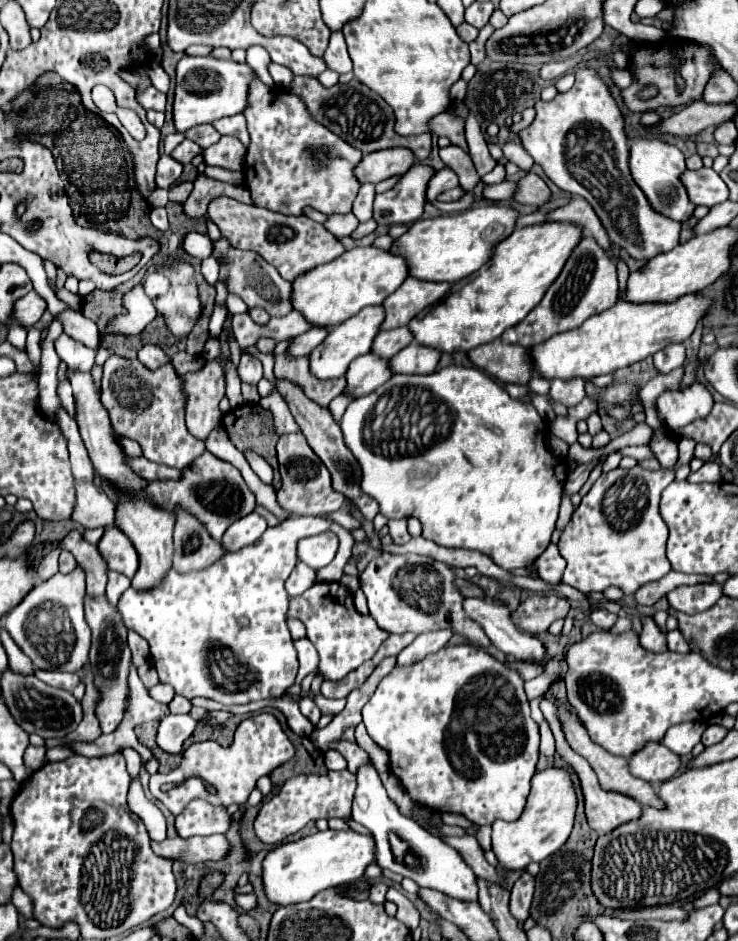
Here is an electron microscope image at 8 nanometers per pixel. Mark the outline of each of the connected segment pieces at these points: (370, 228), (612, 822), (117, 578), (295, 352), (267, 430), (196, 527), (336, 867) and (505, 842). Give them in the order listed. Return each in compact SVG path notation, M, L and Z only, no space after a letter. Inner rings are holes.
M371 218L365 223L360 223L357 229L350 236L354 239L360 239L375 231L377 227L377 222Z
M545 697L539 701L539 707L541 707L541 713L545 715L545 719L547 719L547 723L551 725L551 731L553 731L553 735L555 735L557 753L577 771L577 775L579 775L579 779L581 779L581 789L583 789L583 795L585 795L585 815L587 815L589 827L603 835L603 833L607 833L607 831L611 831L611 829L615 829L615 827L619 827L619 825L623 825L623 823L629 823L629 821L639 819L639 815L641 815L641 805L639 805L635 799L627 797L627 795L603 791L603 789L599 787L599 781L597 781L595 771L591 771L591 765L567 745L565 735L563 735L563 731L561 731L561 723L559 723L559 719L557 719L557 707L555 707L551 701L547 701Z
M109 571L109 583L107 583L107 599L117 605L119 597L123 591L127 591L131 585L131 579L127 579L125 575L119 575L115 571Z
M311 327L307 333L295 337L295 341L289 347L289 353L293 357L301 357L301 355L309 355L319 343L323 343L323 339L329 335L327 327Z
M241 405L223 417L223 427L241 453L247 449L261 455L273 469L277 469L275 443L277 435L259 405Z
M175 507L173 543L173 567L183 573L205 569L227 553L227 549L223 549L221 543L211 539L203 523L199 523L193 515L187 515L183 507Z
M319 831L315 835L303 837L293 843L283 843L275 847L263 861L263 883L267 897L277 905L291 905L313 899L319 891L325 891L329 887L339 887L345 883L353 883L363 877L365 869L375 861L375 841L371 835L361 835L355 831Z
M545 767L537 771L531 781L531 793L523 815L513 821L495 821L493 823L493 853L499 859L499 865L511 871L525 869L531 861L541 863L553 855L571 835L577 809L577 793L571 781L571 775L563 767Z

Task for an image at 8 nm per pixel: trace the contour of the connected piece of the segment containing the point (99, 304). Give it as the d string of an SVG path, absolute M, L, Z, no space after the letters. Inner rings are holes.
M141 271L135 279L127 281L125 285L119 285L119 287L117 287L115 291L111 291L111 293L95 291L93 295L85 297L85 299L83 299L83 309L81 309L83 315L85 315L87 319L95 321L97 327L103 331L105 325L107 325L107 321L109 321L111 317L123 315L123 311L127 311L127 309L123 307L123 295L125 295L127 291L131 291L131 289L141 281L141 277L143 277L143 271Z

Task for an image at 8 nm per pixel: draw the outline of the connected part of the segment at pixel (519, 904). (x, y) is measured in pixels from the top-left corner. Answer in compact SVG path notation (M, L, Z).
M523 873L511 889L511 915L519 923L525 923L529 919L533 887L535 887L535 879L529 873Z

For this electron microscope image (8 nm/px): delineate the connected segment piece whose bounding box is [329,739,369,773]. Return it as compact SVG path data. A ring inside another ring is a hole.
M339 739L339 741L331 743L329 749L339 751L339 753L345 757L345 761L347 761L347 765L349 765L347 769L349 769L351 773L355 773L357 767L359 767L361 763L367 763L367 761L369 761L367 753L365 753L357 743L351 743L351 741L343 741L343 739Z

